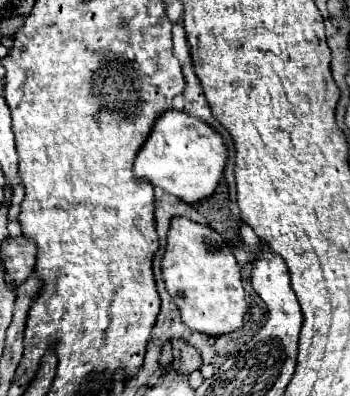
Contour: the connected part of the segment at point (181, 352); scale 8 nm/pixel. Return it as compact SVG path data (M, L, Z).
M171 340L171 342L173 342L173 356L177 362L175 370L191 374L201 366L201 354L191 344L187 344L185 340Z

